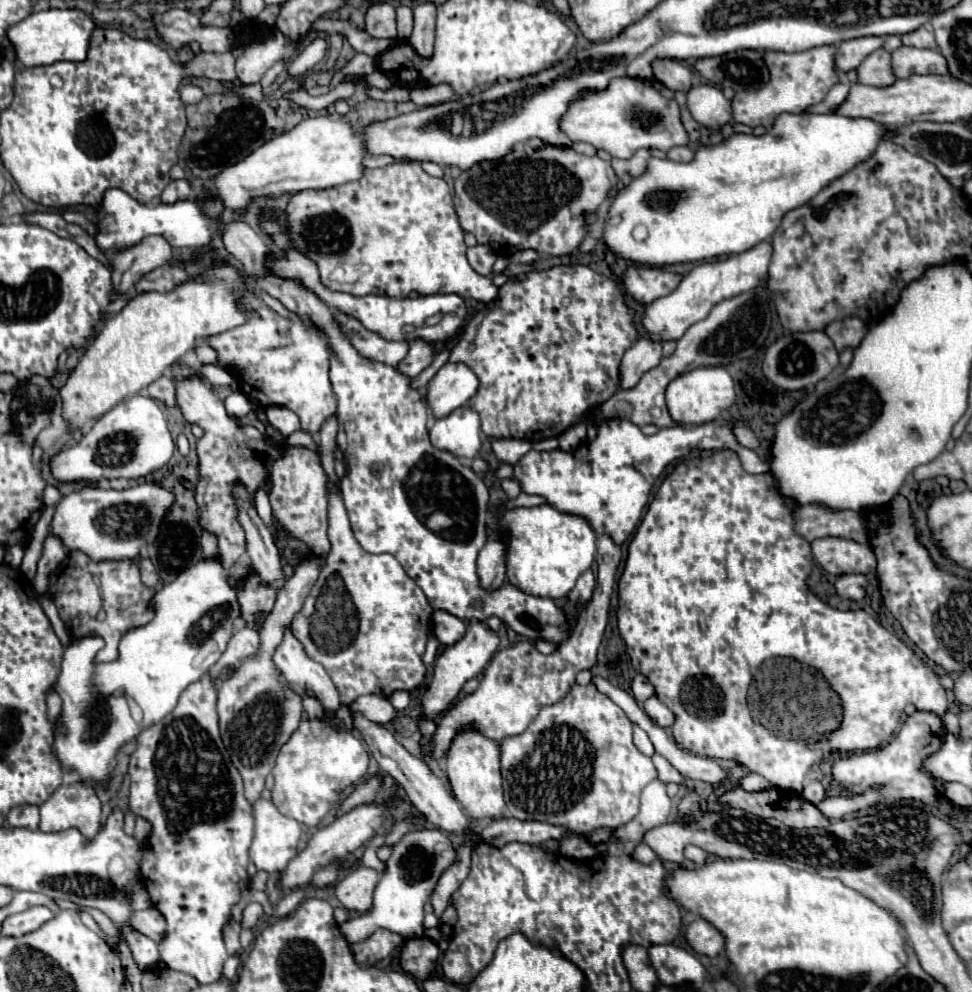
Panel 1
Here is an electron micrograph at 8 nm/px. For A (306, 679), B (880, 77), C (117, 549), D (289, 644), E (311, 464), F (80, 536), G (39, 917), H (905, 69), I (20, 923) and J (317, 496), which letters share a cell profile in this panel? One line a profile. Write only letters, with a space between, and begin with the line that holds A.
A D
B
C F
E J
G I
H

